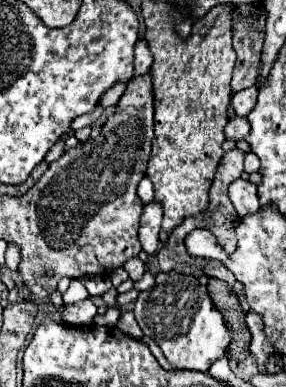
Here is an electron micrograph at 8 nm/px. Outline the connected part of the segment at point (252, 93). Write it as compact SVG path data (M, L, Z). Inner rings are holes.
M248 87L248 89L234 93L232 107L234 107L236 115L248 115L256 105L256 97L258 97L258 87Z

